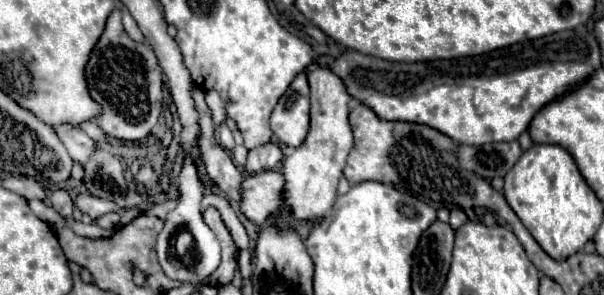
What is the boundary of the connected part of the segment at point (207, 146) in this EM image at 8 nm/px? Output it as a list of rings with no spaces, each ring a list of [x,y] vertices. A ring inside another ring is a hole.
[[[200,115],[198,123],[200,123],[200,137],[196,143],[198,159],[204,163],[208,177],[218,183],[218,187],[228,195],[228,199],[238,201],[242,173],[232,163],[230,153],[216,143],[212,117]]]

